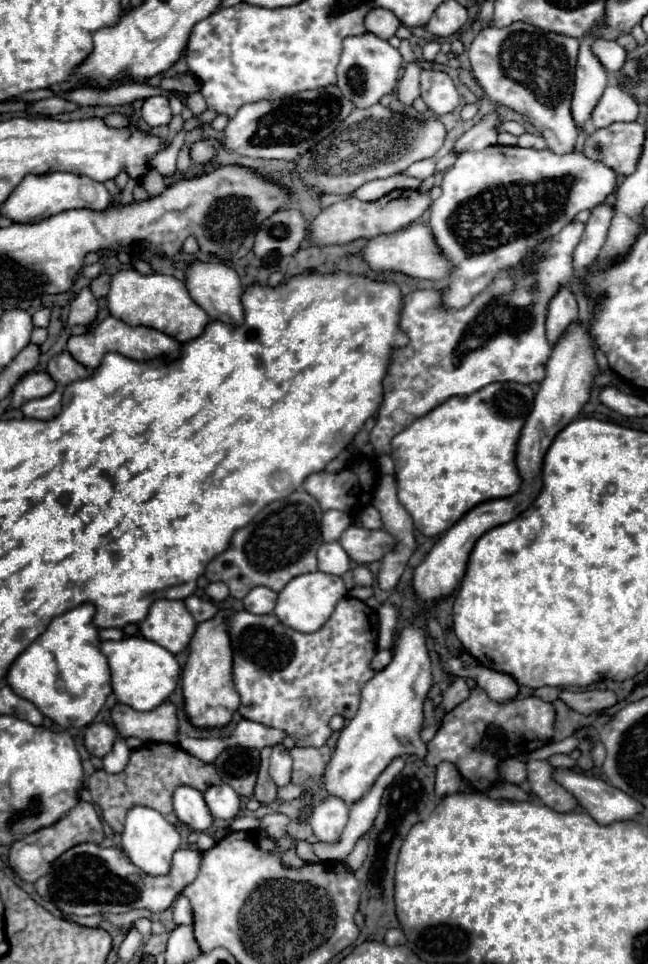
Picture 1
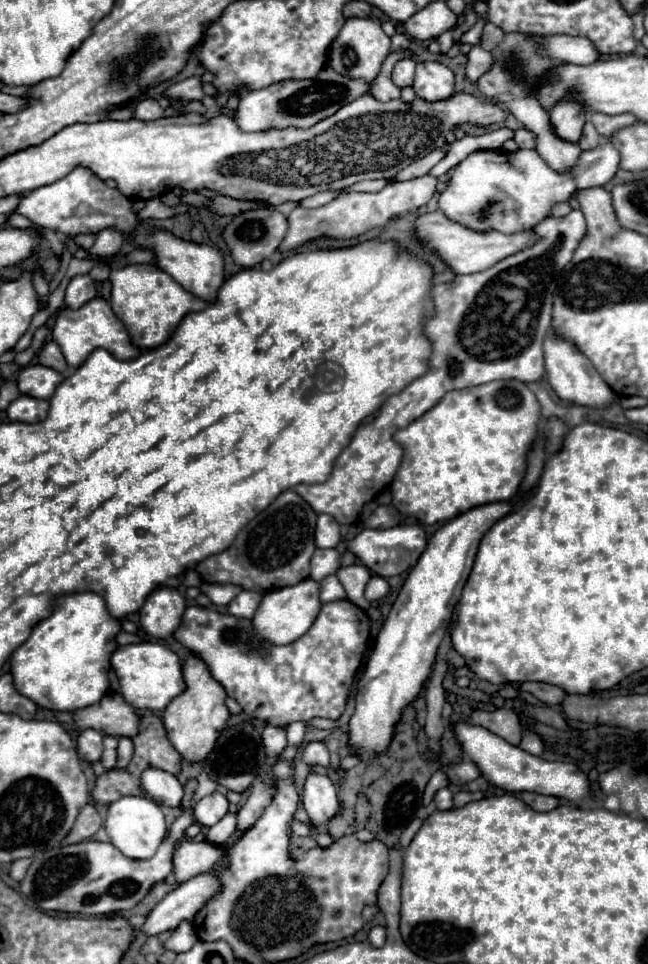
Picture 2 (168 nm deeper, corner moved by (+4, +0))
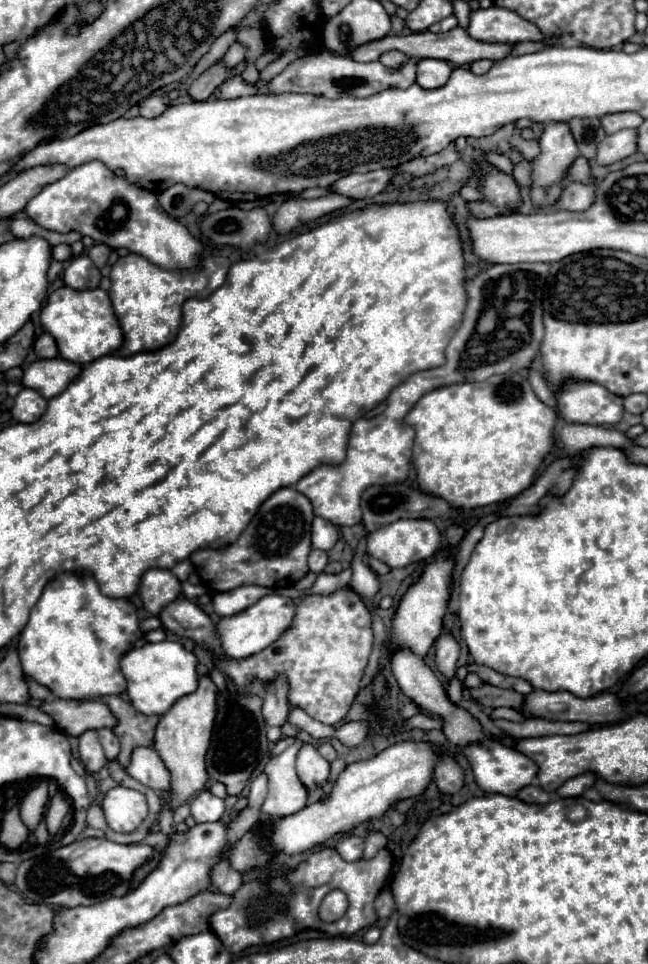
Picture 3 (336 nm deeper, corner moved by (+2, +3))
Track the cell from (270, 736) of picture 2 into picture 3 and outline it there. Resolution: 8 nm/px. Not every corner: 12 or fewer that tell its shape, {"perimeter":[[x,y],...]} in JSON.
{"perimeter":[[285,677],[267,685],[263,717],[269,727],[289,715]]}

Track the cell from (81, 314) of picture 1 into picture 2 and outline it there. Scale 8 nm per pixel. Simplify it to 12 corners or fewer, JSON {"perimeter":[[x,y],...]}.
{"perimeter":[[73,276],[67,284],[65,306],[81,308],[97,296],[91,276]]}

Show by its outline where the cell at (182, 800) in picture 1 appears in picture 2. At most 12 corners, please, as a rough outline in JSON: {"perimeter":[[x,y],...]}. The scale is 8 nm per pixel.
{"perimeter":[[159,768],[141,774],[141,788],[161,806],[181,806],[183,786]]}

